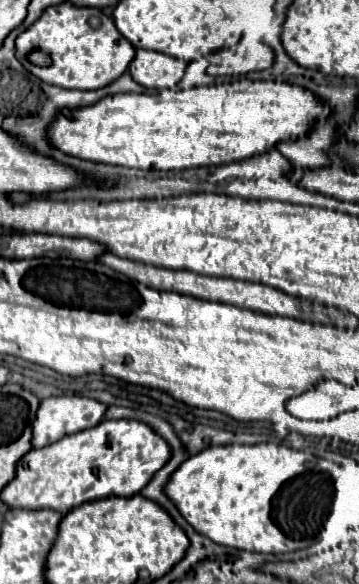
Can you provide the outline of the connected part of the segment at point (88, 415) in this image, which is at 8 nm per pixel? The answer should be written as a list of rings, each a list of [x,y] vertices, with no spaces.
[[[58,396],[40,402],[32,424],[32,448],[44,448],[60,438],[96,426],[106,406],[82,396]]]

